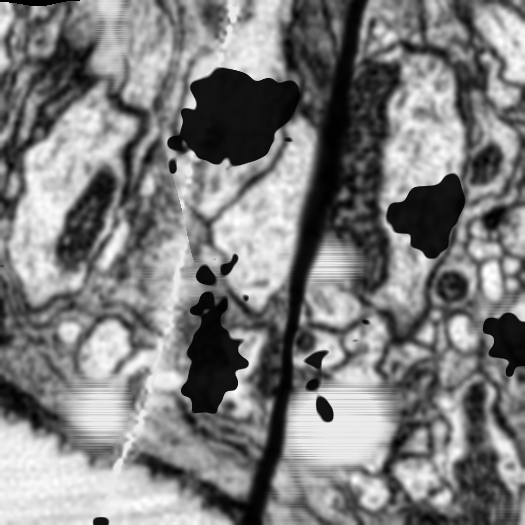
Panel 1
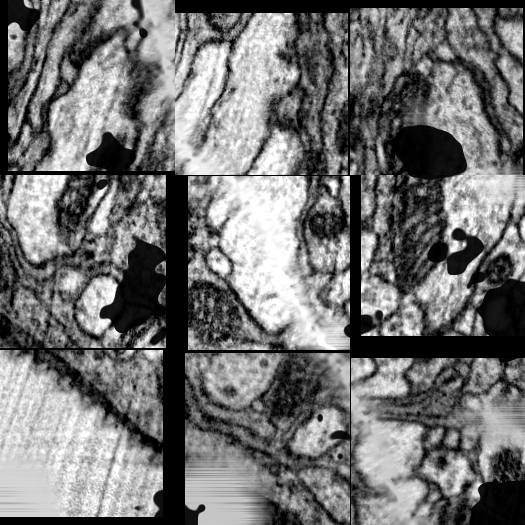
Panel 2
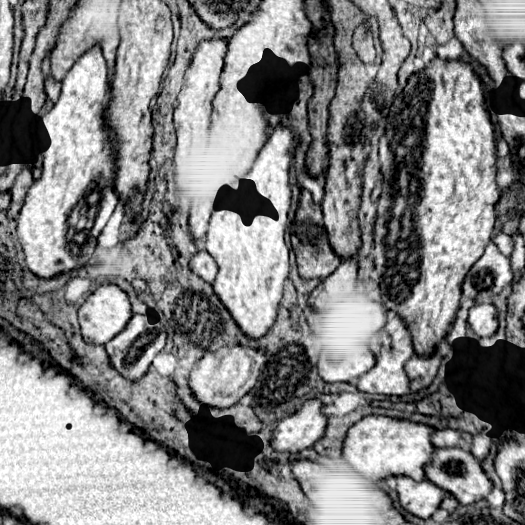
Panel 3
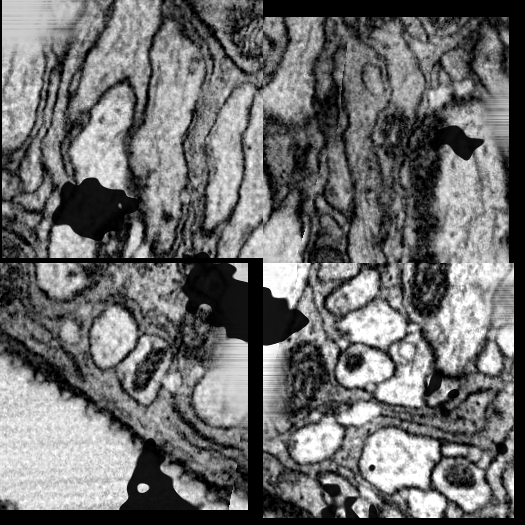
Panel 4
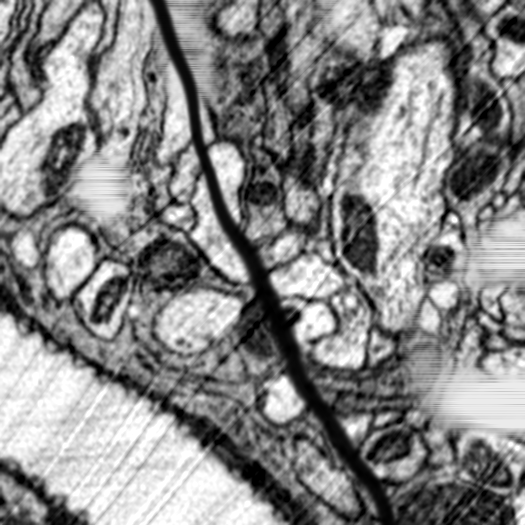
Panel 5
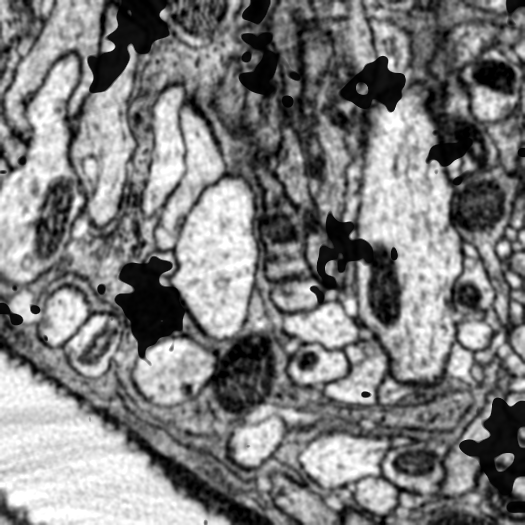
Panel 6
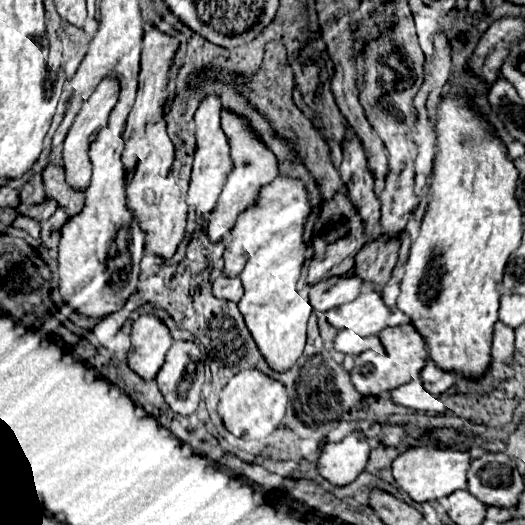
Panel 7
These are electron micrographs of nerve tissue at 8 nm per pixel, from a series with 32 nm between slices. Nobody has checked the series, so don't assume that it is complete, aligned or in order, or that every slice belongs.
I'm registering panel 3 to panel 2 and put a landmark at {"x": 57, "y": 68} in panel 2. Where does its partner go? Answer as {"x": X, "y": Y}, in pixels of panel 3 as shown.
{"x": 39, "y": 81}

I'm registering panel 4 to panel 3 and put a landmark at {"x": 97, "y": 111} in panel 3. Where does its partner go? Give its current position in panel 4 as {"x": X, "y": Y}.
{"x": 127, "y": 137}

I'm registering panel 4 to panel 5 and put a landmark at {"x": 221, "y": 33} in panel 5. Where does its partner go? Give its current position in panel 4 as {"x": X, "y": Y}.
{"x": 276, "y": 107}

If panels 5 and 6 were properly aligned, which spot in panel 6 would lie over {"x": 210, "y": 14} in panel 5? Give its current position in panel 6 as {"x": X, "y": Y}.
{"x": 224, "y": 33}

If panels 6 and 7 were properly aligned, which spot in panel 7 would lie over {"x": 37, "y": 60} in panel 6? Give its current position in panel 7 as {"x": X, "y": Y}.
{"x": 82, "y": 77}

